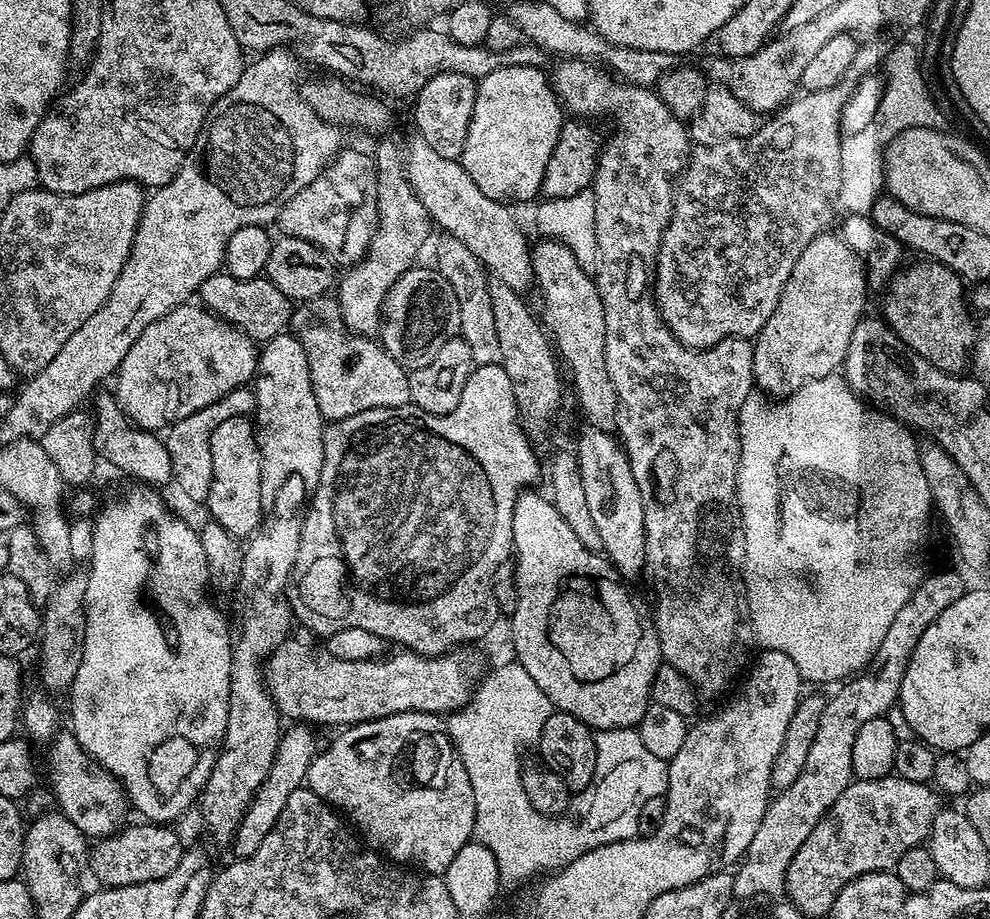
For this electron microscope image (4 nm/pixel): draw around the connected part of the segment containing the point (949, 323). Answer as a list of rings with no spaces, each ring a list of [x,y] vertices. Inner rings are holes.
[[[927,258],[921,259],[919,262],[921,264],[912,264],[909,268],[901,267],[888,280],[882,292],[884,293],[882,319],[892,329],[892,333],[900,339],[901,345],[907,351],[921,356],[924,360],[929,360],[934,367],[941,368],[944,372],[963,373],[974,347],[974,324],[968,321],[968,316],[964,313],[964,304],[966,308],[965,281],[945,264],[938,264]]]

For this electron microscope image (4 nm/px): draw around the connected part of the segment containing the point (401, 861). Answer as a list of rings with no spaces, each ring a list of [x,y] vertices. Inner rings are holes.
[[[403,712],[386,718],[353,724],[345,727],[341,732],[344,733],[325,752],[323,749],[313,758],[312,765],[308,767],[306,787],[314,794],[318,794],[318,798],[322,798],[328,804],[331,804],[333,809],[343,813],[350,821],[351,827],[362,837],[363,843],[379,852],[391,863],[397,866],[411,866],[429,876],[443,877],[444,871],[450,866],[450,862],[454,862],[458,850],[462,850],[462,846],[466,846],[473,839],[476,830],[476,807],[474,806],[474,790],[470,786],[470,774],[466,774],[466,766],[462,766],[460,755],[457,754],[456,748],[452,745],[452,739],[448,737],[441,717],[431,712]]]

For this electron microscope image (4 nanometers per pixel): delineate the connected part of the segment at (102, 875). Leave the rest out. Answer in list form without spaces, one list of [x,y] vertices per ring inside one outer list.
[[[139,822],[133,828],[125,827],[114,836],[97,839],[90,848],[90,872],[97,876],[105,888],[134,886],[158,878],[166,878],[178,862],[182,862],[186,844],[180,841],[175,827],[151,822]]]

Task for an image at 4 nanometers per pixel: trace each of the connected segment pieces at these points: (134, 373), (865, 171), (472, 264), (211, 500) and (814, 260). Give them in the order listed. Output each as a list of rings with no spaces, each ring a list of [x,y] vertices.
[[[185,302],[170,310],[162,319],[146,326],[142,334],[138,334],[138,342],[130,346],[126,358],[122,358],[114,373],[114,395],[132,424],[145,432],[156,434],[167,429],[176,420],[218,402],[234,389],[245,387],[255,377],[257,359],[257,345],[241,328],[235,324],[227,324],[199,303]]]
[[[896,44],[882,61],[882,72],[886,83],[875,120],[870,126],[866,126],[866,130],[853,136],[844,136],[840,142],[842,186],[838,190],[836,204],[844,207],[844,212],[849,216],[868,216],[874,202],[885,191],[884,154],[886,145],[894,135],[891,124],[909,128],[940,128],[943,125],[944,116],[928,93],[928,84],[924,81],[923,70],[920,69],[920,56],[914,45]]]
[[[444,234],[439,237],[434,267],[450,282],[454,294],[460,303],[460,330],[468,345],[472,348],[472,359],[476,364],[490,364],[498,356],[498,338],[494,330],[494,310],[489,306],[490,290],[484,264],[476,257],[474,250],[466,242]]]
[[[248,416],[232,417],[222,422],[210,439],[213,458],[213,481],[210,484],[206,508],[211,519],[222,530],[237,538],[251,537],[266,515],[262,502],[262,462],[256,441],[256,425]]]
[[[825,230],[813,238],[810,246],[802,250],[802,258],[794,262],[794,270],[790,270],[790,278],[786,278],[786,286],[778,298],[778,306],[770,322],[766,322],[766,326],[762,326],[762,330],[754,337],[752,378],[755,387],[769,398],[783,398],[793,396],[799,388],[806,386],[806,382],[833,375],[846,358],[854,326],[865,319],[868,292],[870,285],[864,262],[840,234]]]

